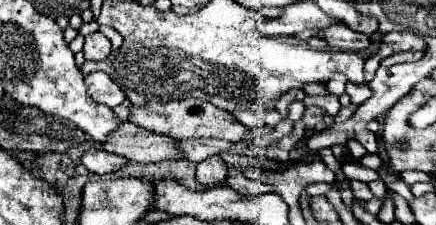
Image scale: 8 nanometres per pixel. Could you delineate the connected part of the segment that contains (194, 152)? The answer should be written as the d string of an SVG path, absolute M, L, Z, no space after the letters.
M178 140L178 150L184 154L190 162L206 160L212 154L220 152L232 152L232 154L246 154L250 144L230 144L222 140Z

